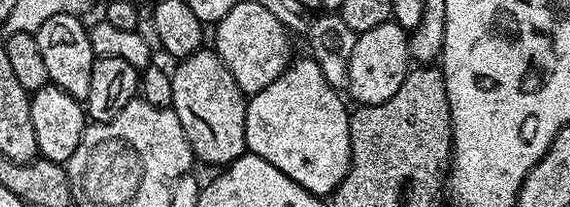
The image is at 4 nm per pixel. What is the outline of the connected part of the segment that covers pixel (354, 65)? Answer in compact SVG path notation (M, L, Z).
M394 21L374 25L374 29L366 29L357 34L354 53L350 53L346 84L346 91L357 99L357 104L365 107L378 105L382 101L390 101L390 97L398 93L410 70L408 36L409 32Z

